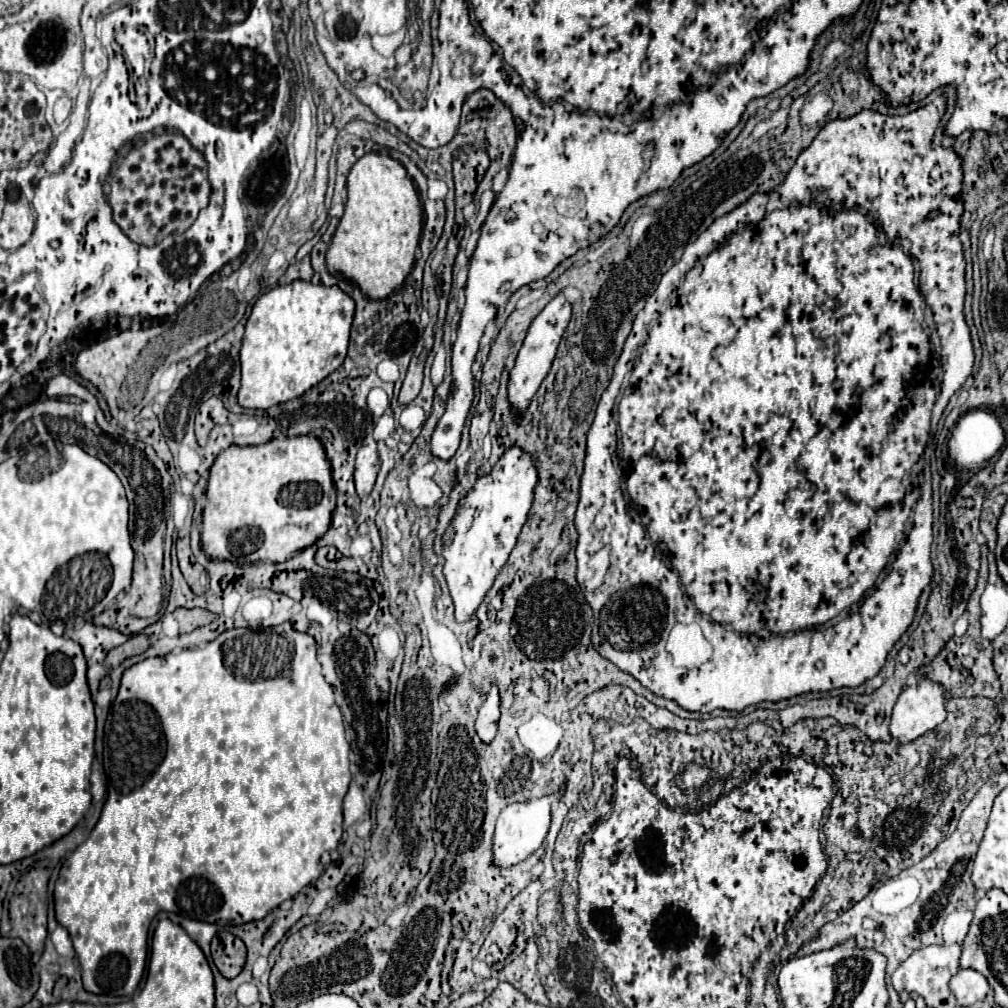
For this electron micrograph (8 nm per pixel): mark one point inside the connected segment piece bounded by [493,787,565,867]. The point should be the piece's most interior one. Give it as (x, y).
(521, 827)

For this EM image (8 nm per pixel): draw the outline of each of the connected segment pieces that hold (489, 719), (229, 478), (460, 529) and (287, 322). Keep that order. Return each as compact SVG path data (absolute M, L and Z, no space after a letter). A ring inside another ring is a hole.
M493 683L491 691L489 691L489 695L485 699L485 703L479 709L477 723L475 723L477 735L481 737L483 743L491 743L493 741L495 731L497 731L497 721L499 721L499 689Z
M315 435L277 437L253 447L231 445L219 453L211 467L207 505L203 509L201 525L203 551L213 559L231 561L237 567L259 561L283 563L327 533L335 511L335 497L337 491L331 477L331 465L321 441Z
M511 447L495 463L489 475L477 479L475 487L461 501L457 517L443 535L443 555L447 561L445 577L455 603L455 619L459 623L467 621L475 613L485 593L491 589L497 573L509 559L531 509L535 483L537 471L533 467L533 459L519 447Z
M293 281L261 295L245 325L241 345L239 405L269 409L301 397L343 365L355 301L339 287Z

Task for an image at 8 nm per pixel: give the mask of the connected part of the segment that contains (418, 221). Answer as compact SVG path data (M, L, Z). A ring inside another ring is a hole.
M365 153L349 171L349 199L327 249L327 269L333 277L361 287L369 299L391 297L411 273L423 229L423 205L405 167L389 155Z

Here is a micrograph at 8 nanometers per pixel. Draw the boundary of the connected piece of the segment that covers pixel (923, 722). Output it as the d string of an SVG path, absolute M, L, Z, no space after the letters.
M925 677L899 695L891 717L891 737L895 743L907 745L941 725L945 715L943 687Z

